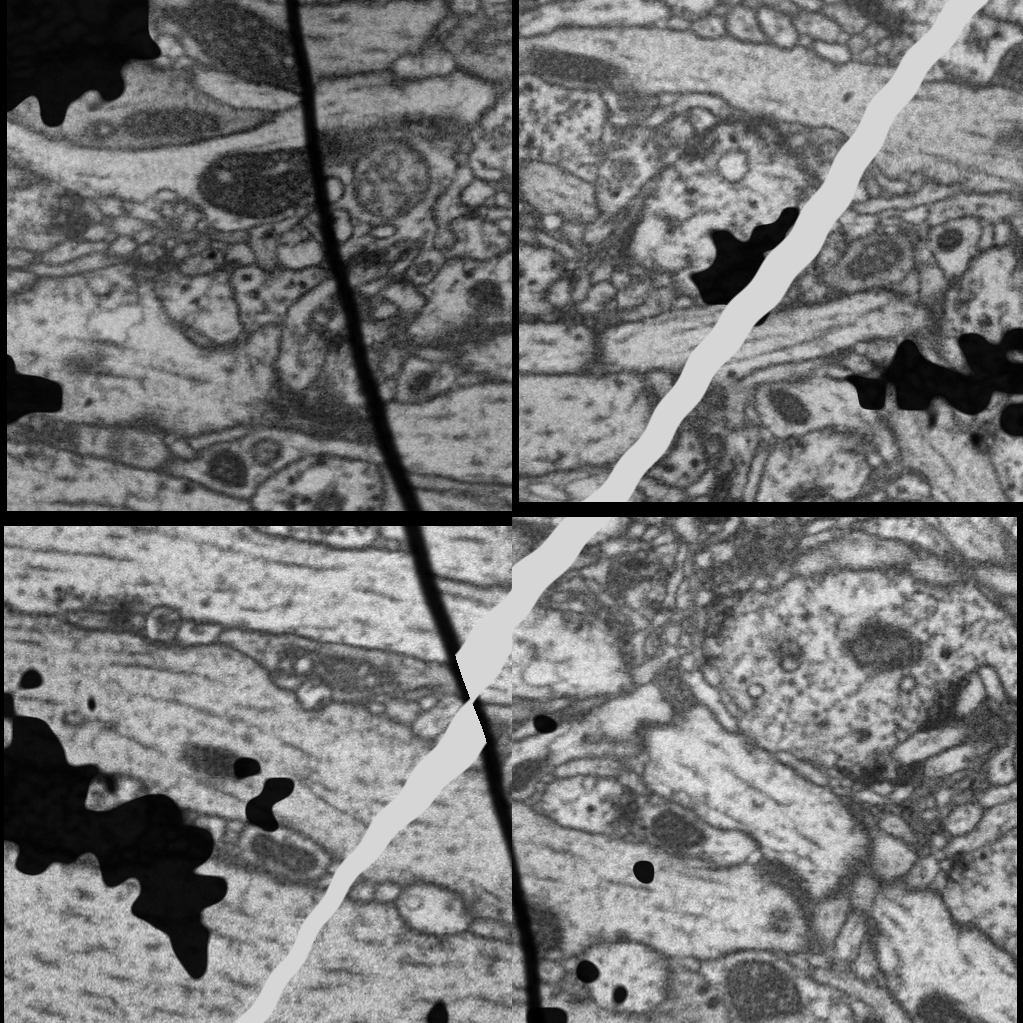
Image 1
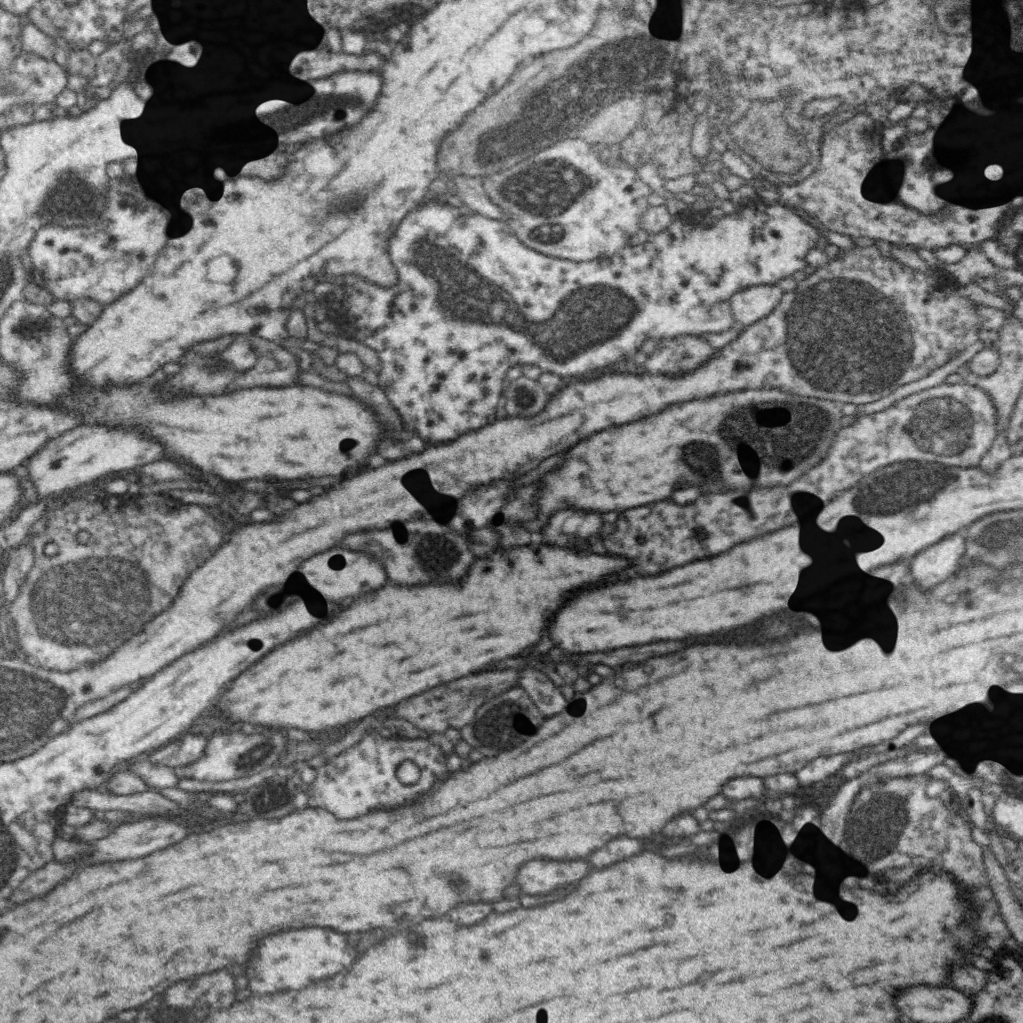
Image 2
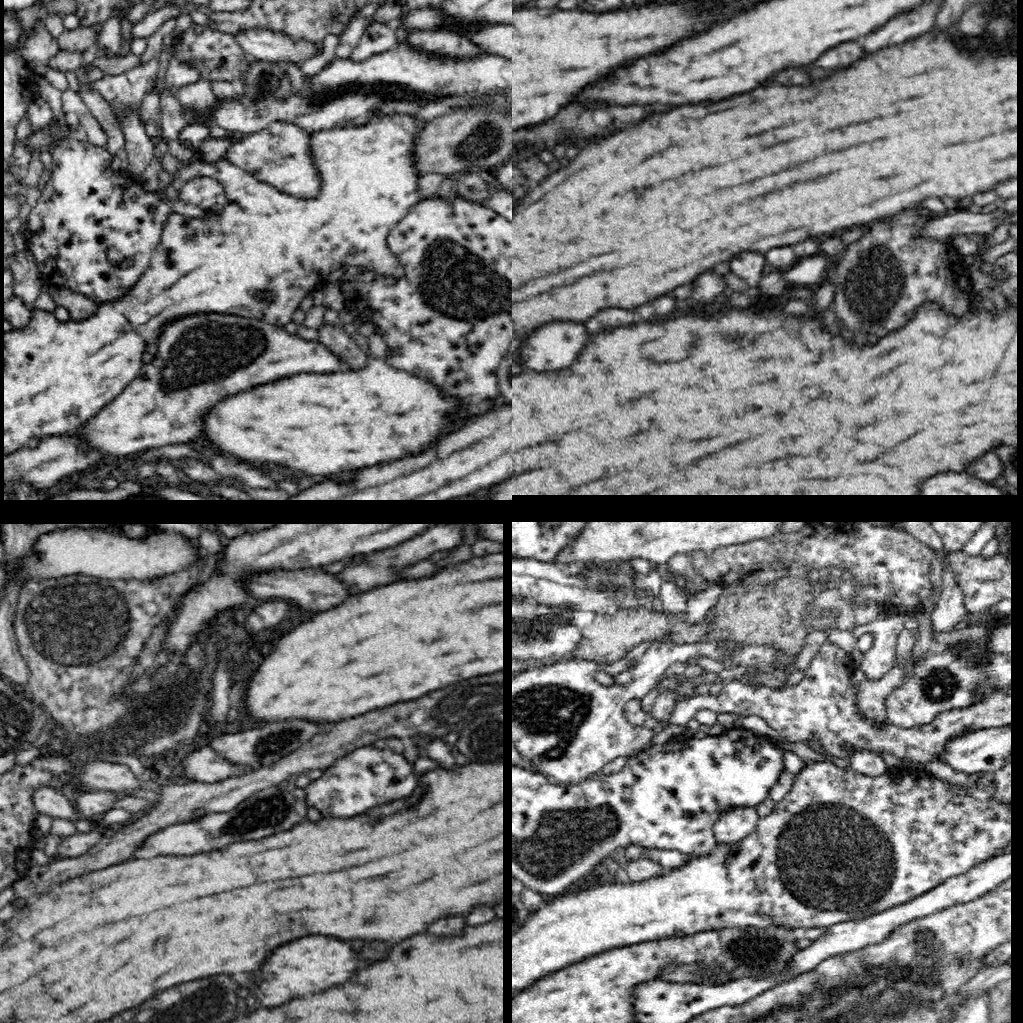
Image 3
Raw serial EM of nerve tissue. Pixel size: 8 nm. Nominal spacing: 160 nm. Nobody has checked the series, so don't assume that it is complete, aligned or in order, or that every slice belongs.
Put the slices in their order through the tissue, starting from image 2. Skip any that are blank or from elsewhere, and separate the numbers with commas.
2, 3, 1

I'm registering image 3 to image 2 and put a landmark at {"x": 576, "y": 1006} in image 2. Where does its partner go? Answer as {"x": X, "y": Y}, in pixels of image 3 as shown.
{"x": 569, "y": 478}

